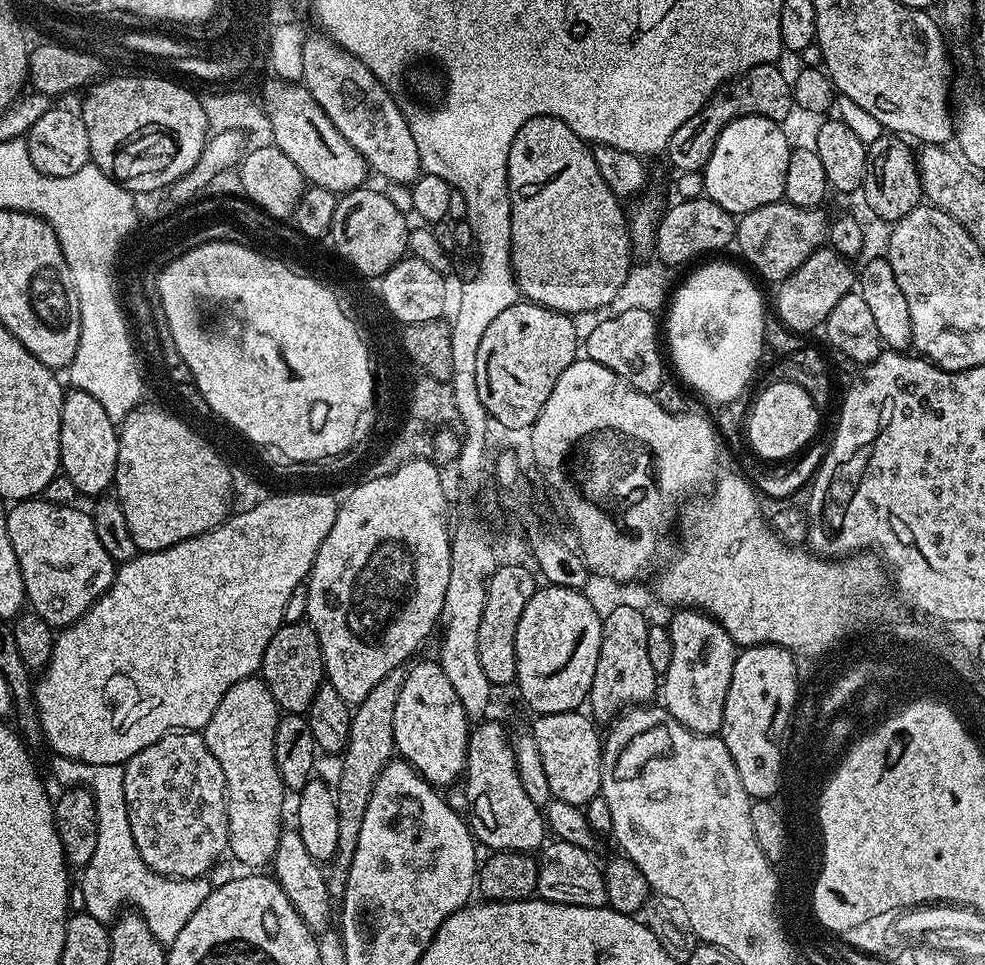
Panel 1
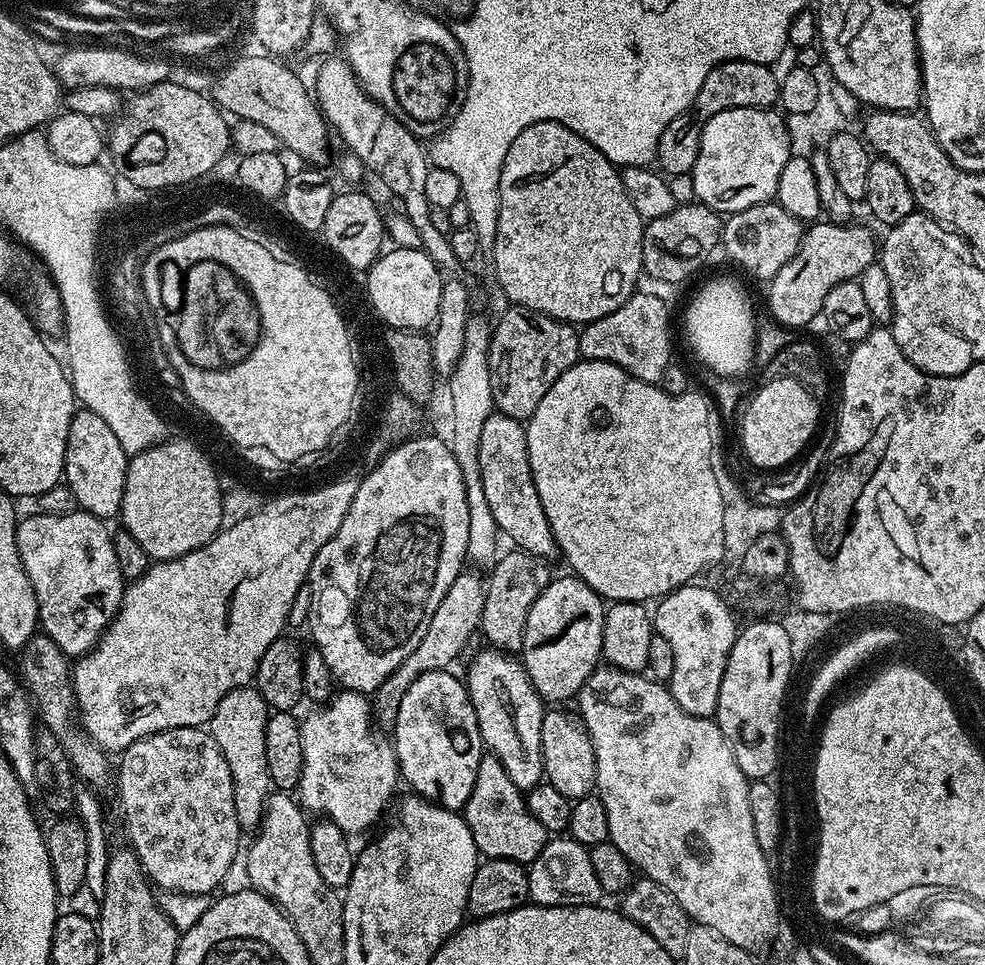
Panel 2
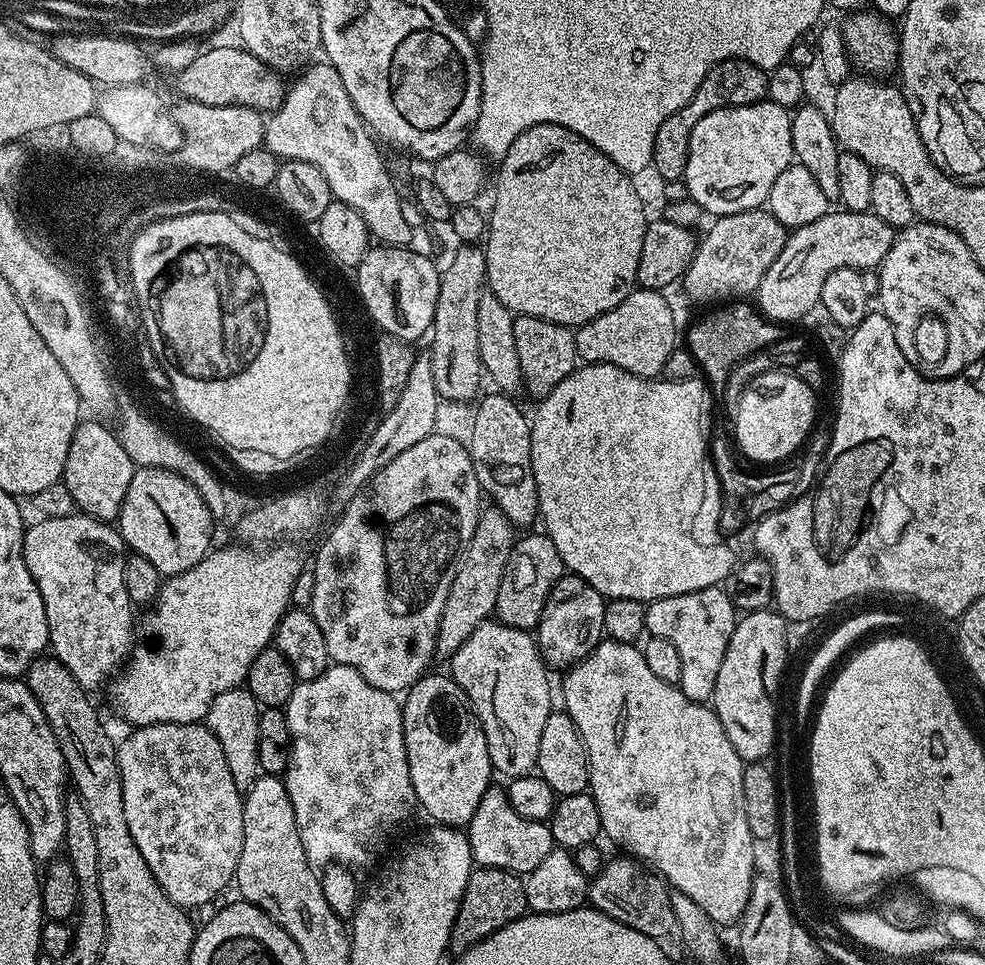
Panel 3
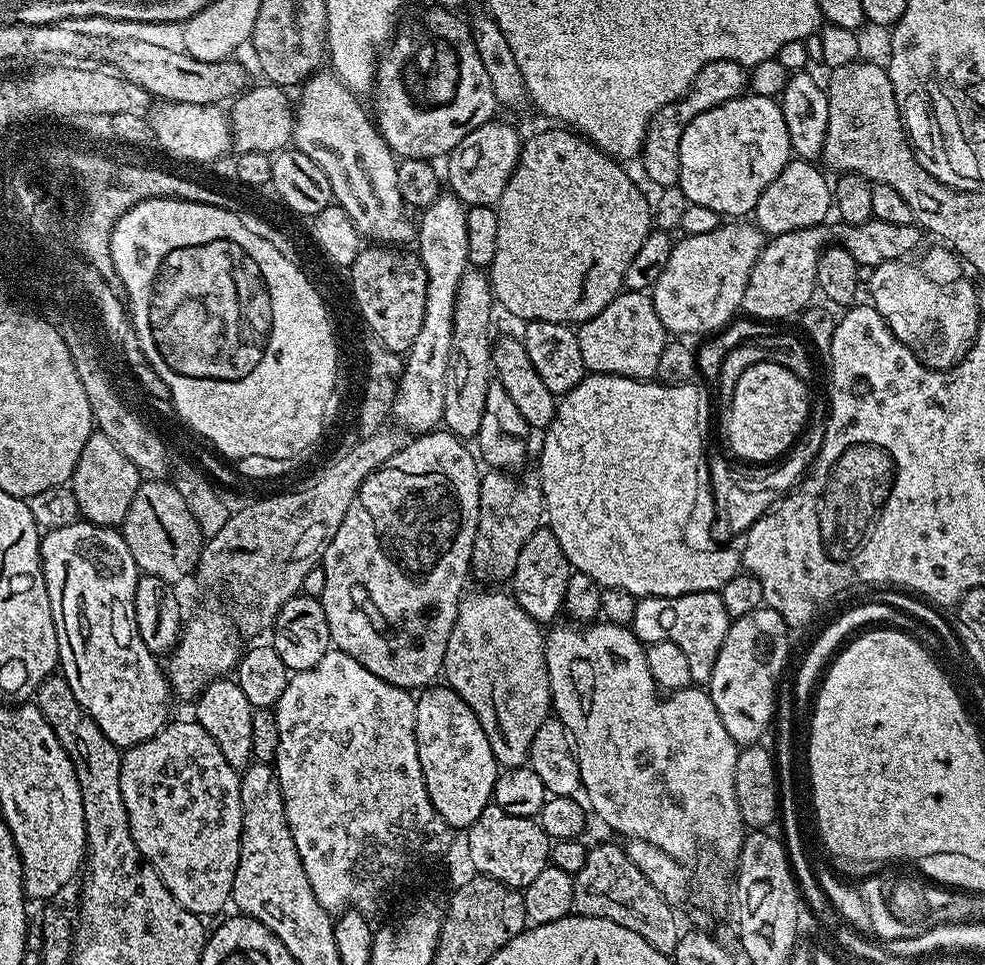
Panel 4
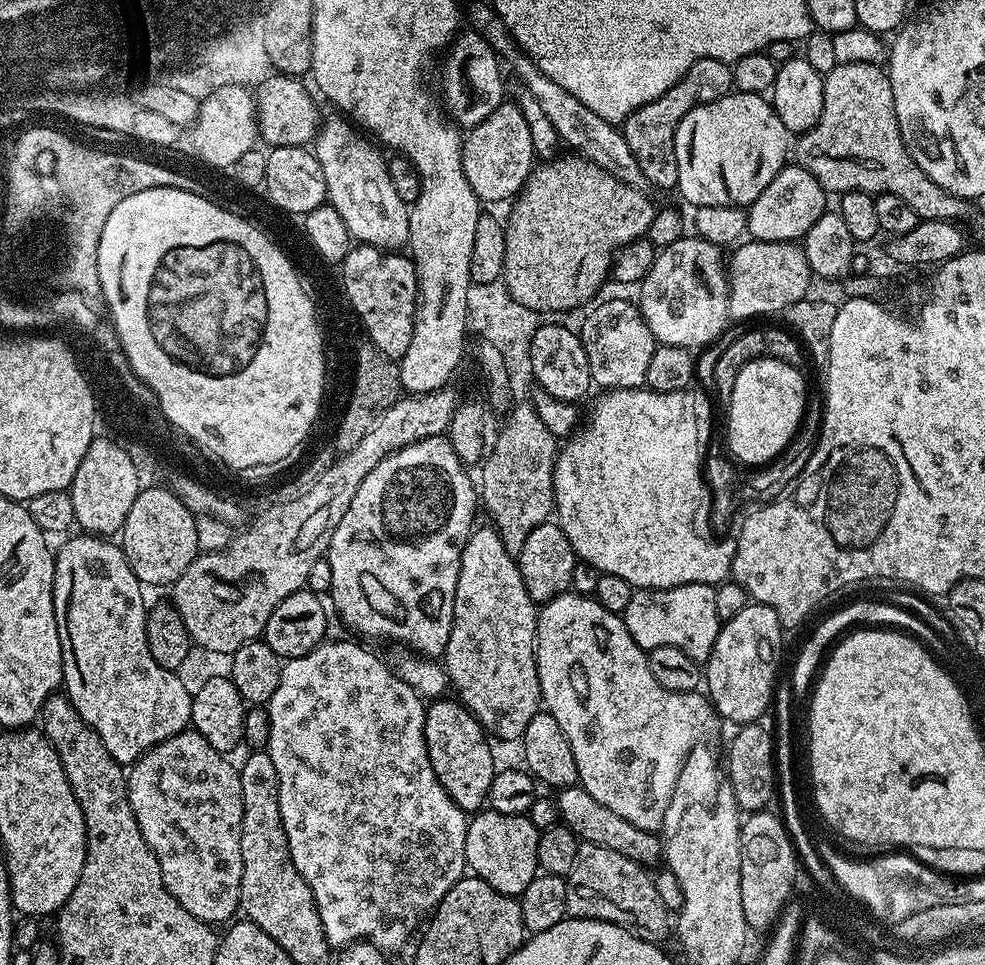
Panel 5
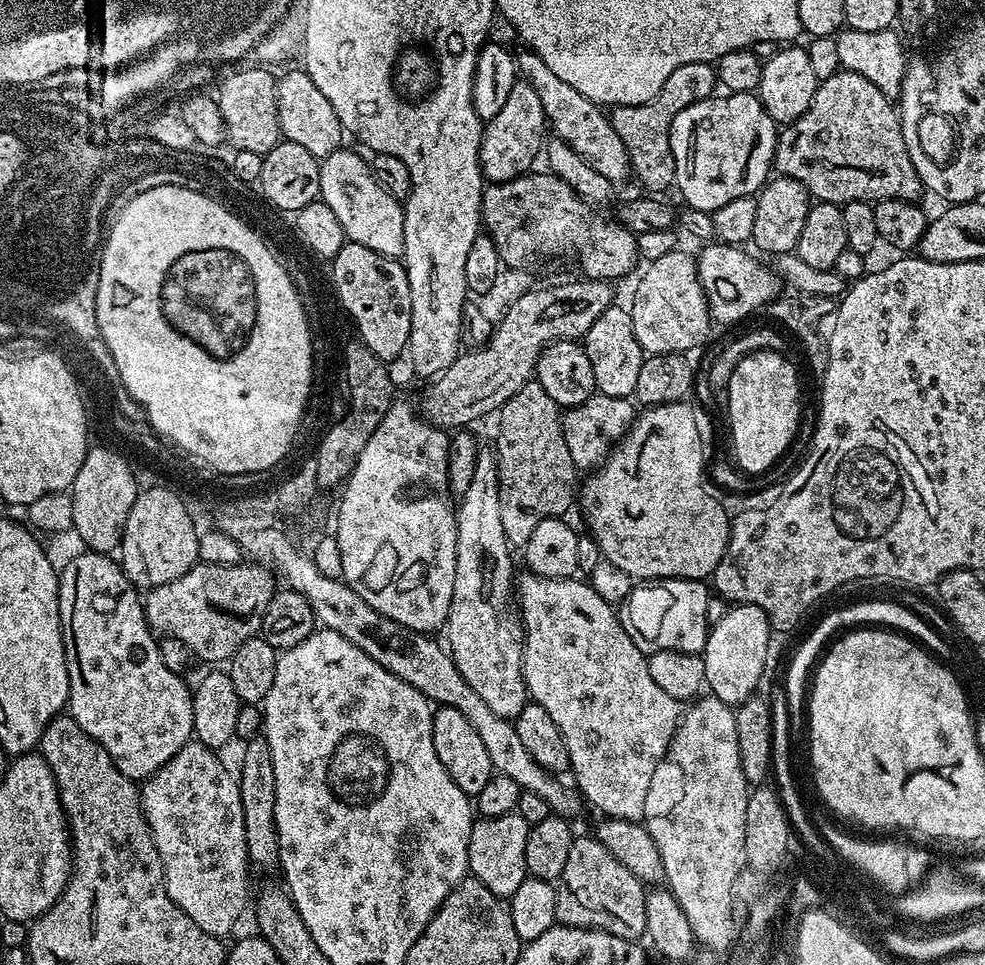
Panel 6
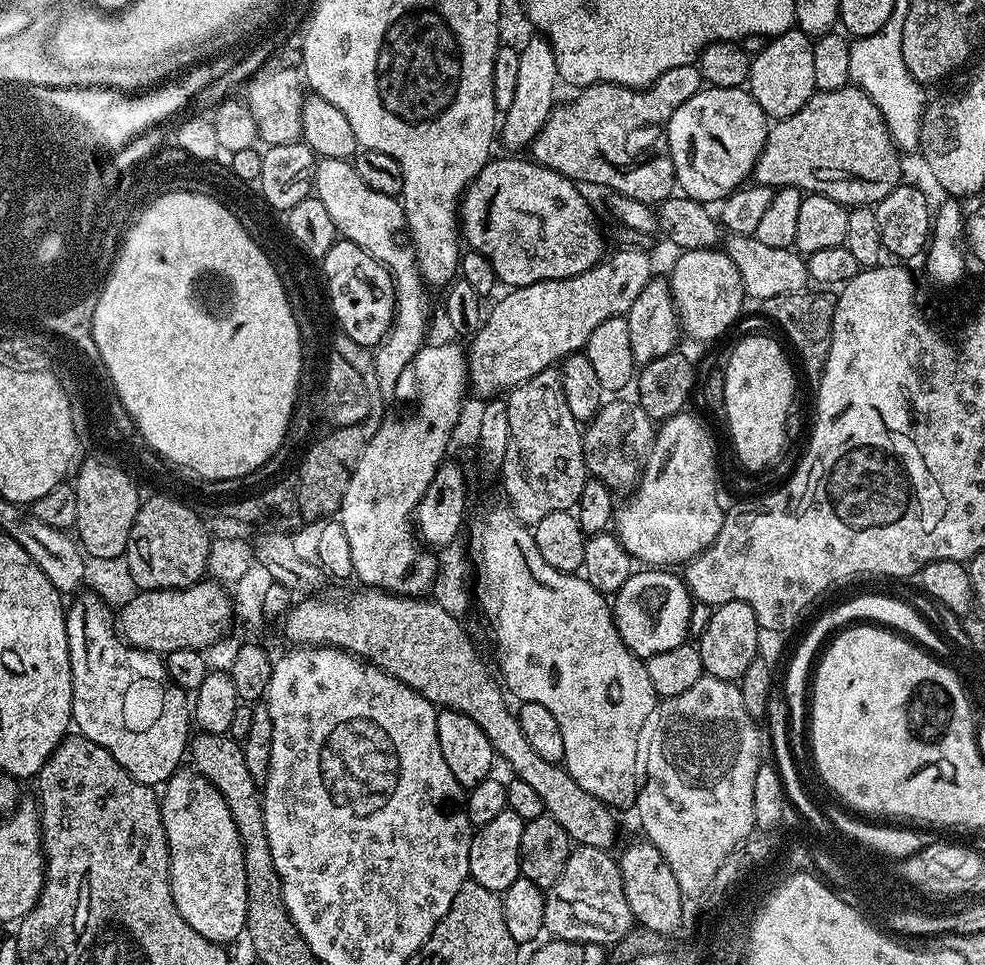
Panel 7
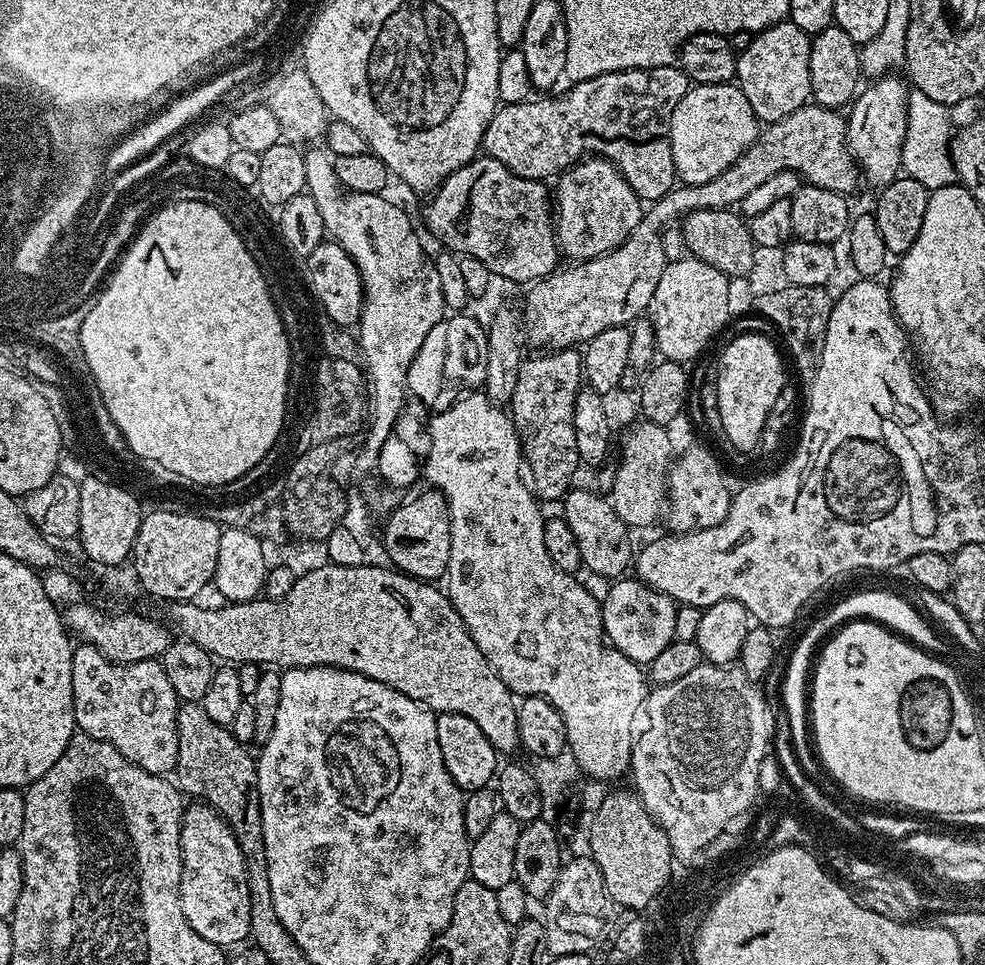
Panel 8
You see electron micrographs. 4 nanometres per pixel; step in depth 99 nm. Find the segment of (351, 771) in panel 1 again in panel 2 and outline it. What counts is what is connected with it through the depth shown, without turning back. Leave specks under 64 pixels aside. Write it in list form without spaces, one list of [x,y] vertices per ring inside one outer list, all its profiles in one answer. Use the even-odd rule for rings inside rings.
[[[461,570],[458,578],[446,590],[442,602],[438,602],[438,610],[434,610],[434,618],[430,618],[430,626],[426,626],[426,634],[422,634],[422,642],[402,658],[402,666],[378,686],[378,690],[371,697],[372,718],[377,725],[388,724],[395,725],[398,718],[398,706],[402,706],[402,698],[406,690],[410,690],[413,682],[418,682],[422,674],[430,674],[441,670],[451,669],[452,663],[464,652],[464,647],[472,640],[472,635],[477,635],[482,618],[482,606],[484,605],[485,581],[480,580],[469,570]]]

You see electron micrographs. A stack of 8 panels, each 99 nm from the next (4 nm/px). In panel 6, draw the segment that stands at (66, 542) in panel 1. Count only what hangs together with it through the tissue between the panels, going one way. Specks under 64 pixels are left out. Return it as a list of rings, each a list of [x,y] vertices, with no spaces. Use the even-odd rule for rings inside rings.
[[[80,550],[80,553],[65,568],[59,569],[58,579],[60,581],[60,625],[64,635],[64,653],[68,667],[67,707],[70,709],[70,715],[78,722],[78,726],[82,726],[82,730],[86,730],[86,734],[90,734],[90,738],[94,738],[104,747],[106,754],[110,754],[114,766],[118,766],[118,770],[122,770],[122,774],[126,778],[130,778],[134,782],[143,782],[154,775],[162,766],[166,766],[166,762],[170,762],[170,758],[174,758],[174,754],[178,754],[178,750],[182,750],[182,746],[193,739],[192,692],[189,685],[188,688],[184,685],[185,677],[171,672],[166,666],[166,662],[162,662],[157,637],[148,627],[141,593],[136,585],[128,581],[128,575],[111,555],[91,550]]]

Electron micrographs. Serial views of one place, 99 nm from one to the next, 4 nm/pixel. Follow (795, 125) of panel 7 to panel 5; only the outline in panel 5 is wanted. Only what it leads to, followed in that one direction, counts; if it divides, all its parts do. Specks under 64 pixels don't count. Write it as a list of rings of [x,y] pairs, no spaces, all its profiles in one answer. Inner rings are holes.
[[[850,61],[836,64],[834,70],[830,70],[830,74],[824,77],[824,101],[818,122],[810,131],[799,133],[797,140],[800,141],[794,144],[795,163],[810,170],[810,174],[818,178],[824,191],[829,194],[854,190],[898,194],[898,198],[902,198],[902,202],[906,202],[906,206],[910,206],[910,210],[914,210],[914,214],[918,214],[921,220],[964,222],[968,216],[969,201],[935,184],[909,154],[894,110],[894,90],[888,81],[887,71],[879,63]]]

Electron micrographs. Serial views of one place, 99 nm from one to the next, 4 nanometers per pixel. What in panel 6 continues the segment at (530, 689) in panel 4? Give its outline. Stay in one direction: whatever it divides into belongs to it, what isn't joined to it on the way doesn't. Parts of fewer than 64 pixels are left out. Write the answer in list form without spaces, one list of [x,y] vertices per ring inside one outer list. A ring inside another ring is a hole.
[[[481,447],[470,486],[458,496],[454,594],[448,611],[446,648],[458,673],[490,710],[515,721],[530,697],[524,681],[524,626],[514,607],[512,556],[506,530],[502,530],[499,493],[495,451]]]

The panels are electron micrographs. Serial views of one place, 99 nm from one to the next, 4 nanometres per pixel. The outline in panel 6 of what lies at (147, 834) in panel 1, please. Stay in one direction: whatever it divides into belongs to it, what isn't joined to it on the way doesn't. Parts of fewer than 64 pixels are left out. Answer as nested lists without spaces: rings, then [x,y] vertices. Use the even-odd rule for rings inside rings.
[[[189,742],[182,746],[182,750],[178,750],[178,754],[174,754],[174,758],[170,758],[170,762],[166,762],[166,766],[158,769],[154,775],[148,777],[139,785],[140,805],[144,811],[146,822],[150,826],[150,834],[154,838],[154,846],[158,846],[158,854],[162,858],[162,866],[164,867],[164,885],[168,891],[168,897],[176,903],[184,913],[190,918],[194,918],[194,922],[198,922],[198,926],[202,926],[202,930],[206,930],[206,934],[227,937],[226,934],[240,920],[240,915],[244,912],[244,907],[249,907],[250,892],[248,896],[248,872],[250,873],[250,865],[248,863],[248,851],[246,850],[246,826],[244,825],[244,815],[242,814],[242,794],[240,793],[240,782],[235,775],[228,773],[228,768],[219,760],[217,753],[211,748],[207,748],[205,744],[199,742]]]

